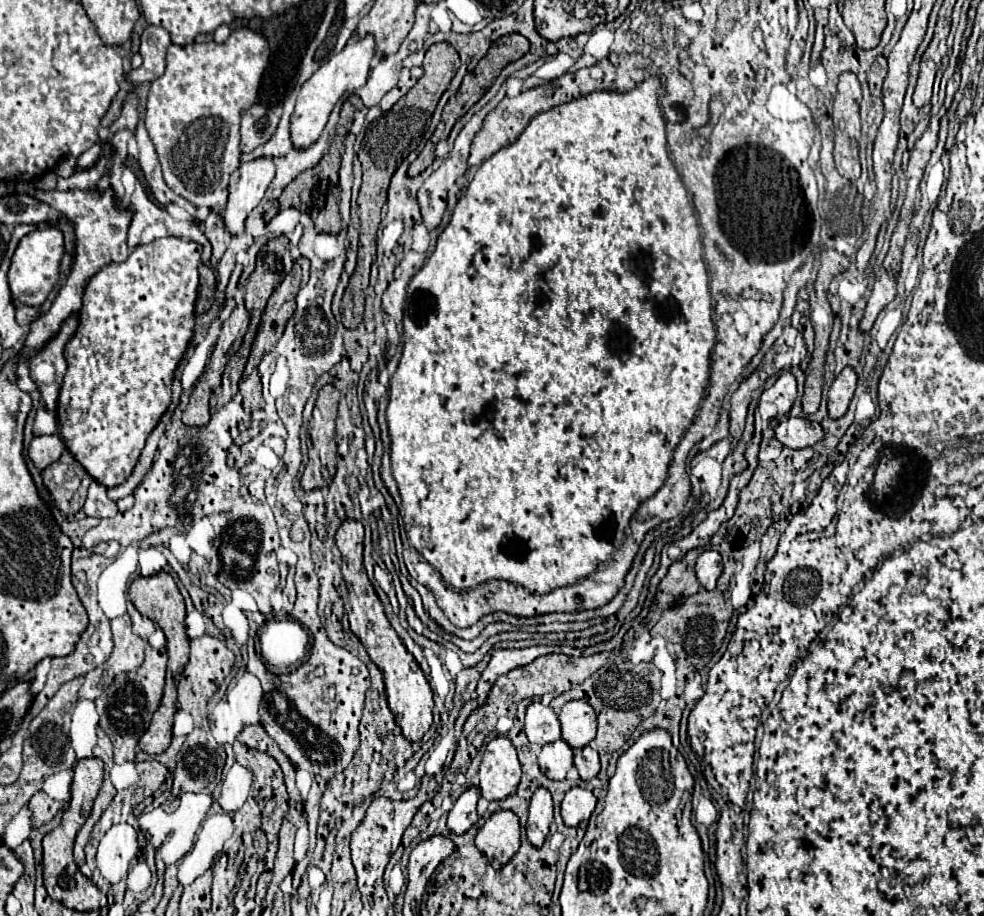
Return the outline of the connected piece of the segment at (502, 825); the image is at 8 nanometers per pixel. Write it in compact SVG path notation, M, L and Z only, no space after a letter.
M512 811L494 813L476 835L476 847L500 871L520 847L520 823Z

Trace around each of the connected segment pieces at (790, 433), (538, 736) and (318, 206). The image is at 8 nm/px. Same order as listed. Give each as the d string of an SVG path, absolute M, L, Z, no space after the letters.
M788 417L776 427L776 437L790 449L804 449L816 445L824 437L824 433L820 423L810 423L802 417Z
M534 701L526 711L526 735L530 743L536 743L536 745L548 745L558 741L560 723L556 713L548 705Z
M332 147L322 161L308 169L302 171L280 195L280 207L294 207L300 213L308 213L316 225L318 233L330 233L338 235L340 233L340 211L338 211L338 199L340 199L340 187L338 187L338 169L340 169L340 153L336 147Z

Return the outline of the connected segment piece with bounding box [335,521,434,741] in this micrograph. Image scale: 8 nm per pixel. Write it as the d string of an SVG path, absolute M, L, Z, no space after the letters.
M344 521L335 535L335 542L340 553L342 553L342 561L344 561L342 563L342 575L344 575L348 589L348 601L345 607L350 629L360 639L360 643L366 647L370 659L382 671L388 707L390 707L394 721L400 727L402 735L408 741L420 741L432 725L432 707L434 707L432 689L430 689L420 665L412 657L412 653L406 651L402 639L390 627L390 623L384 615L384 607L382 607L382 603L380 603L380 599L378 599L378 595L376 595L368 575L366 575L366 569L363 565L364 527L362 523Z

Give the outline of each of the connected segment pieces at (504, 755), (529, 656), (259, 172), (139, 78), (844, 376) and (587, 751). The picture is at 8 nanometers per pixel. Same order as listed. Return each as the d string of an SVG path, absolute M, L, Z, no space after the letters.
M508 737L492 739L478 769L480 795L488 801L502 801L516 791L520 777L522 771L512 741Z
M546 645L546 647L528 647L528 649L500 649L492 653L492 659L488 663L488 667L484 669L480 681L478 681L478 705L484 705L488 699L488 693L492 689L492 685L496 683L496 679L502 673L508 673L516 667L528 665L532 663L536 657L540 655L548 655L548 653L564 653L564 655L572 655L572 657L580 657L582 651L580 649L572 649L568 645Z
M268 157L242 163L238 171L232 173L228 183L228 205L222 217L230 235L244 233L244 221L248 213L262 201L274 175L274 161Z
M148 25L142 33L142 43L140 43L140 55L144 59L140 69L134 69L128 77L132 83L142 83L142 81L154 81L164 73L164 57L166 49L170 45L170 35L164 27Z
M844 367L840 371L840 375L834 379L830 391L828 391L828 411L832 415L832 419L838 419L840 415L846 413L850 401L852 401L852 395L854 395L854 389L856 389L856 371L852 367Z
M582 747L574 751L574 767L578 769L578 775L582 781L590 781L600 771L598 751L592 747Z

